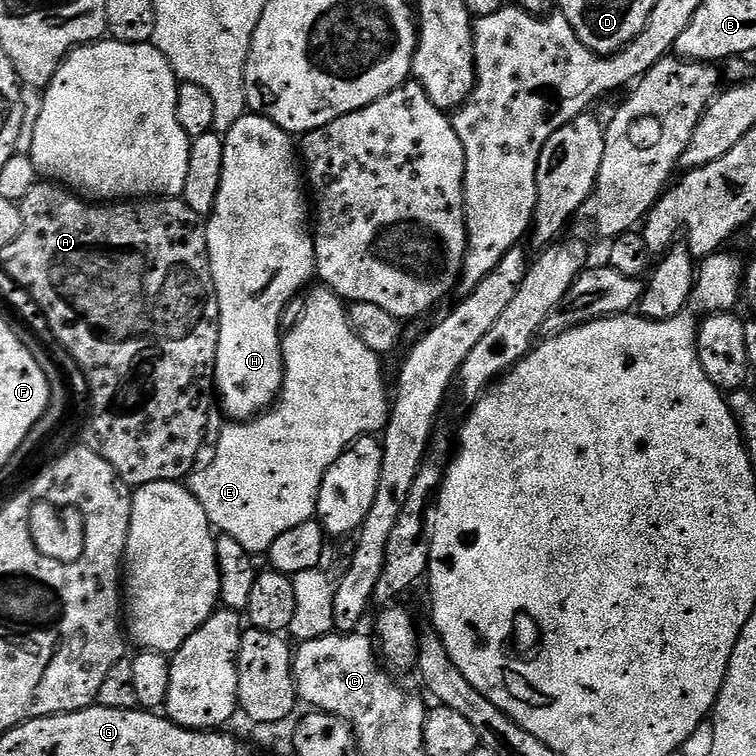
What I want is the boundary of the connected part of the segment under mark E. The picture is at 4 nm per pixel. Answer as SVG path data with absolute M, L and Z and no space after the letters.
M316 286L307 293L305 314L296 326L287 329L282 347L284 384L275 404L251 420L228 422L225 428L225 415L214 406L207 415L204 442L210 448L216 445L216 453L204 469L193 471L190 476L191 490L202 510L206 510L213 529L234 538L238 546L253 554L267 553L274 538L315 517L316 499L326 470L361 436L379 433L388 421L390 409L390 392L384 389L384 372L380 369L381 357L358 338L348 321L345 301L329 288Z

